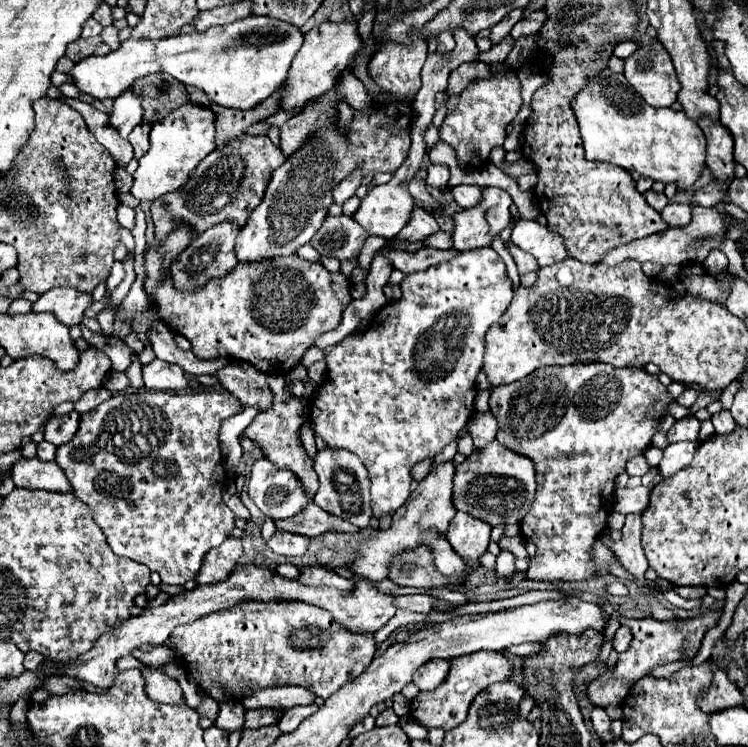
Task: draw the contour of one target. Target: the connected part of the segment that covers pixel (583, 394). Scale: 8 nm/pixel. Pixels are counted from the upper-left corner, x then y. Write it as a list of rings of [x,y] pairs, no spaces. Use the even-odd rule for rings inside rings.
[[[604,363],[540,367],[520,381],[492,389],[490,411],[500,419],[498,443],[532,459],[536,465],[536,499],[520,523],[524,539],[536,545],[536,555],[528,567],[530,581],[590,581],[608,575],[608,567],[592,561],[592,543],[606,529],[608,513],[614,507],[614,479],[626,471],[628,459],[652,447],[652,437],[672,401],[668,387],[646,369],[618,369]]]

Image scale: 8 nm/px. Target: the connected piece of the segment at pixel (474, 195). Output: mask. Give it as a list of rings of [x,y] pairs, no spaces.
[[[458,185],[452,189],[452,195],[460,207],[474,207],[480,201],[482,189],[476,185]]]

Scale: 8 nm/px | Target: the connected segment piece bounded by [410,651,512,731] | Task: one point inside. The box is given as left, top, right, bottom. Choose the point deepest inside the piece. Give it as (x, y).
(446, 707)

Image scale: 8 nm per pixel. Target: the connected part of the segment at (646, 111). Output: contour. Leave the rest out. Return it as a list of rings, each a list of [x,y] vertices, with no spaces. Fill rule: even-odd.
[[[604,69],[598,77],[588,81],[588,87],[582,93],[576,95],[576,99],[572,101],[572,109],[580,125],[580,135],[584,141],[588,161],[606,161],[626,171],[636,171],[652,181],[662,181],[666,185],[674,183],[678,191],[690,189],[702,175],[706,157],[706,139],[702,129],[692,119],[688,119],[684,111],[650,107],[632,89],[632,85],[628,85],[624,75],[616,75],[610,69]]]

